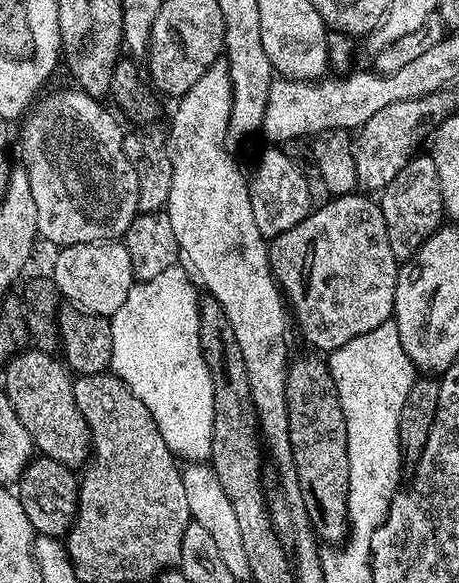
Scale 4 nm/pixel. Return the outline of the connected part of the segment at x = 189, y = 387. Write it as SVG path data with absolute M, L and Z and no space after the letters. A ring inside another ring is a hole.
M177 263L161 271L161 275L154 279L136 281L129 295L125 295L125 303L121 303L119 310L109 319L113 331L110 372L120 377L129 391L133 391L133 395L149 407L149 415L153 415L153 423L157 423L161 439L165 439L172 453L187 463L206 462L211 456L213 443L213 379L201 351L200 300L201 293L192 274Z

